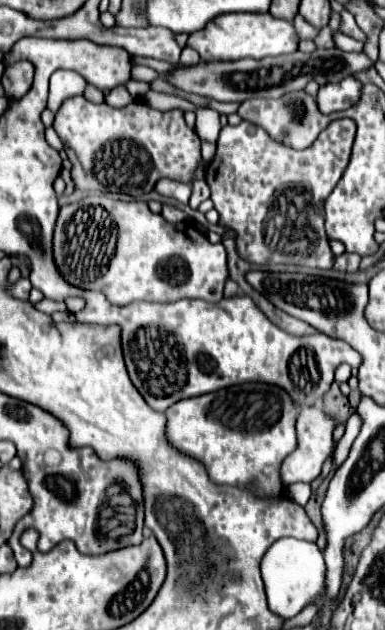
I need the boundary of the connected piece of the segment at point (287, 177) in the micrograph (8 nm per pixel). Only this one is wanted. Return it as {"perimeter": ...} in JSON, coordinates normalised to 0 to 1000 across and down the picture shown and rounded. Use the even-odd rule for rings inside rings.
{"perimeter":[[[870,189],[860,192],[823,224],[787,237],[761,240],[709,221],[647,192],[631,192],[616,202],[579,202],[564,224],[558,252],[538,265],[538,290],[548,297],[548,319],[569,338],[569,357],[600,367],[616,367],[610,389],[626,411],[647,417],[683,421],[683,417],[761,417],[823,427],[860,427],[870,405],[860,402],[855,379],[844,376],[844,354],[839,354],[839,322],[849,310],[870,300],[875,287],[886,284],[922,217],[922,195],[912,189]]]}

